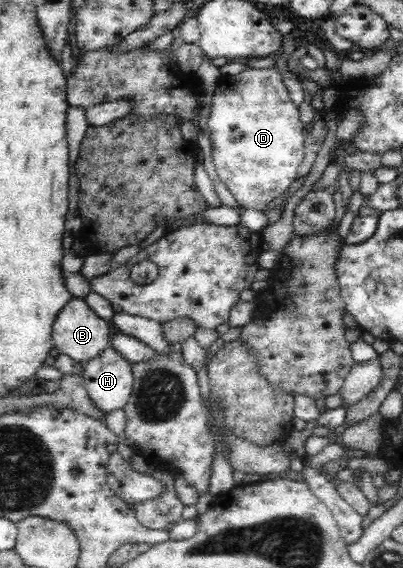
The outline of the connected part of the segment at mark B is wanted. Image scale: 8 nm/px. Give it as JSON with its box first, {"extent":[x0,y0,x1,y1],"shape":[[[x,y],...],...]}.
{"extent":[53,298,115,363],"shape":[[[83,298],[70,299],[59,311],[53,325],[53,347],[60,349],[61,353],[67,355],[77,362],[87,363],[90,359],[98,357],[102,351],[110,346],[111,337],[115,330],[112,324],[94,313]]]}

